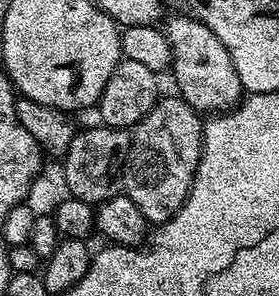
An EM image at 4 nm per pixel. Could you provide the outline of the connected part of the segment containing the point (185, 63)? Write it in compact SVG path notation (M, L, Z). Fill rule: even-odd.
M170 16L166 17L165 31L171 47L170 71L175 72L178 95L200 114L231 111L244 99L245 90L241 86L241 78L237 78L233 58L229 58L229 50L221 46L221 38L217 38L217 34L209 30L209 26L205 26L194 16Z

